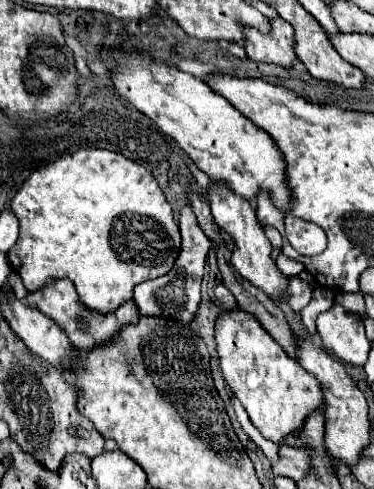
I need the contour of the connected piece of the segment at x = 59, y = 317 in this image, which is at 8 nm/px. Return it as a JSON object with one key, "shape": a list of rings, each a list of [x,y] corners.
{"shape":[[[50,280],[50,284],[46,284],[46,288],[40,288],[38,292],[28,292],[26,300],[30,306],[36,306],[42,314],[52,318],[66,332],[66,336],[70,338],[74,348],[78,348],[82,352],[86,352],[94,344],[108,342],[124,324],[138,322],[138,310],[132,300],[122,304],[116,312],[110,312],[110,314],[98,314],[94,310],[88,310],[86,306],[82,306],[82,302],[76,294],[76,288],[74,288],[74,284],[70,284],[70,280]]]}

